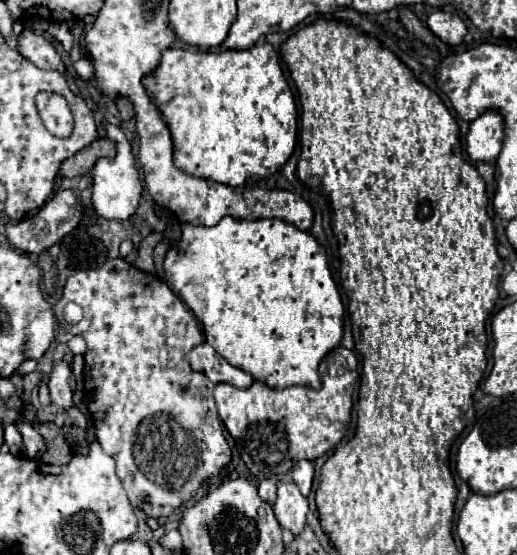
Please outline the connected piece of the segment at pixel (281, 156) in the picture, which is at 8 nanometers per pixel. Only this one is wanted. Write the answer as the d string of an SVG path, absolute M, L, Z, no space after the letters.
M269 43L255 45L247 51L211 53L199 48L168 48L163 51L159 67L145 75L143 85L155 101L173 139L175 165L193 175L213 179L231 187L247 185L271 177L291 157L297 143L297 107L283 79L277 53Z

